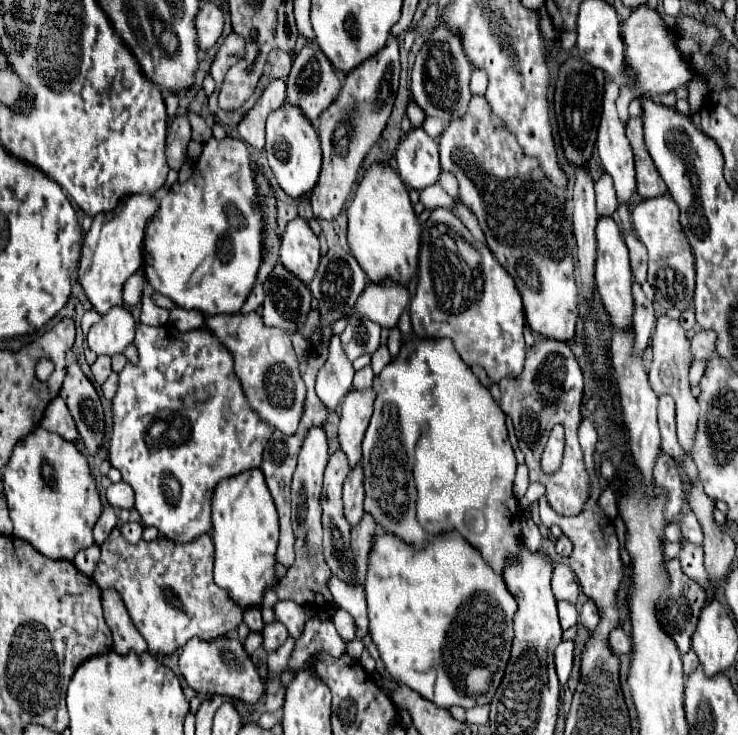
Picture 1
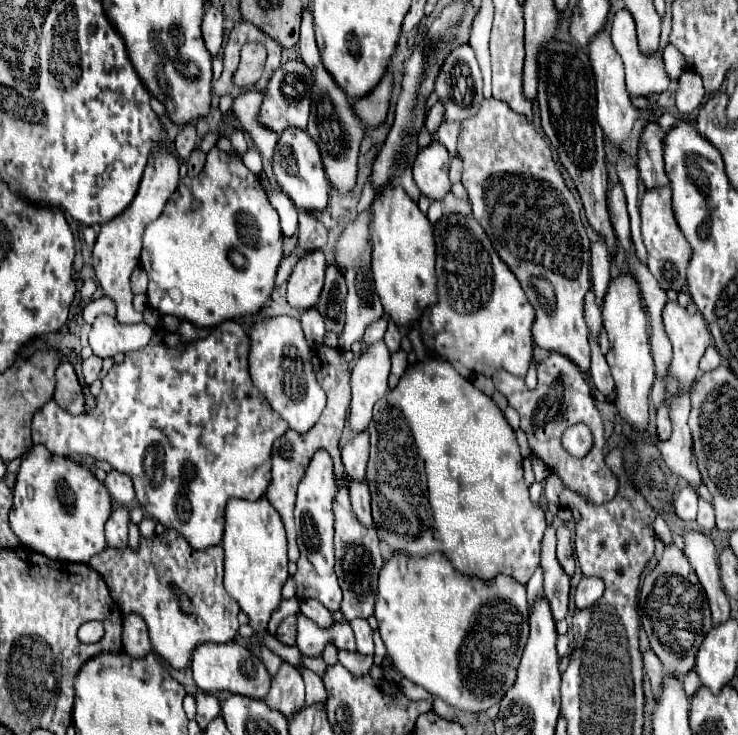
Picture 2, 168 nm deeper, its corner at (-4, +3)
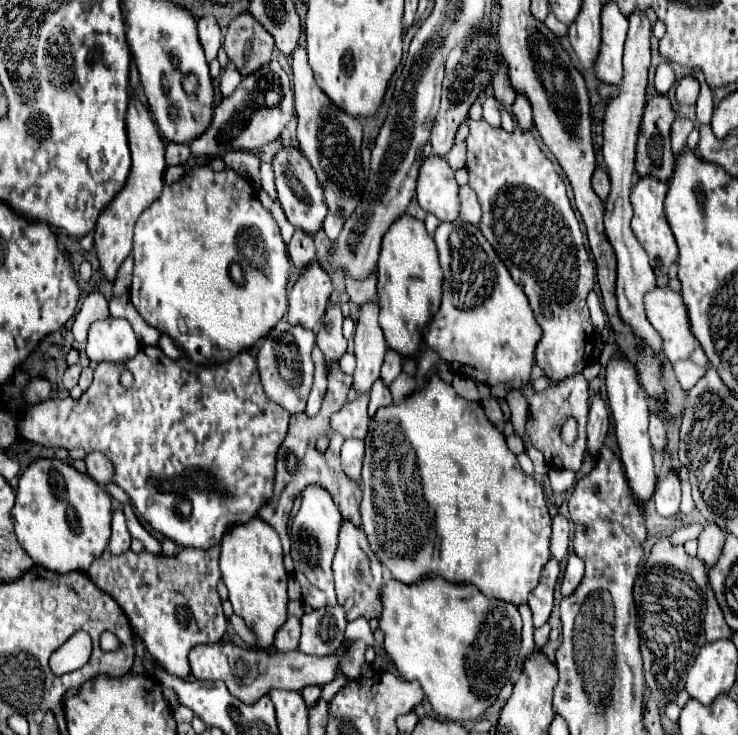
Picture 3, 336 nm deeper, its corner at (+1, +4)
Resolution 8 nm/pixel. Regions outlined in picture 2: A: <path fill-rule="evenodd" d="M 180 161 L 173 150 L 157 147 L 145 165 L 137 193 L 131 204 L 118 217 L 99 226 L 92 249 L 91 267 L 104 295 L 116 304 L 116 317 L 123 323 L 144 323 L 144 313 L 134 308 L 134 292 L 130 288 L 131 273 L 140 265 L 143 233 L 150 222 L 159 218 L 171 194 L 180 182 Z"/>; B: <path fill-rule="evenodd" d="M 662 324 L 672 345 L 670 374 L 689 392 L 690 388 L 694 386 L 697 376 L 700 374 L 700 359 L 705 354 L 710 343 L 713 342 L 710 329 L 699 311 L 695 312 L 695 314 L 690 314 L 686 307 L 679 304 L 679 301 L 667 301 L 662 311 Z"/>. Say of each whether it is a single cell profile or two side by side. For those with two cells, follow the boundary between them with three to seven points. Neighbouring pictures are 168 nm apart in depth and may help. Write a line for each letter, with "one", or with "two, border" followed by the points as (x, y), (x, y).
A: one
B: one

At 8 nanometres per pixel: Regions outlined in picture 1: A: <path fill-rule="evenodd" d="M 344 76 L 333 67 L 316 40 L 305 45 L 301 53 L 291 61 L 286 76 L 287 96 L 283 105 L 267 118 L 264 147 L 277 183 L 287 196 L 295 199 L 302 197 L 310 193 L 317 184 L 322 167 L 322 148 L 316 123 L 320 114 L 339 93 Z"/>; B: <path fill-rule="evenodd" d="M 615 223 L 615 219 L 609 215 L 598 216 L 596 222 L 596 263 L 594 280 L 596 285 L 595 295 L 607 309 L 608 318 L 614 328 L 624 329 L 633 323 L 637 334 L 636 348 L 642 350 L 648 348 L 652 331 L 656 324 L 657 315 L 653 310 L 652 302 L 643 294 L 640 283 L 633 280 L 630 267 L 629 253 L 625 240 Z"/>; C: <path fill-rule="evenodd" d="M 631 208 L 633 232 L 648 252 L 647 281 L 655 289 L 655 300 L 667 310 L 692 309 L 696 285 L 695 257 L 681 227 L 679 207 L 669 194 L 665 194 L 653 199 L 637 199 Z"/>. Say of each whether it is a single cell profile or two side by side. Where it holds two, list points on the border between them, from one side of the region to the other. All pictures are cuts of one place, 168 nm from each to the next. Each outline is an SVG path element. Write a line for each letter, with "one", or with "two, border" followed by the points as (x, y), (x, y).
A: two, border (285, 103), (297, 106), (315, 123)
B: two, border (632, 279), (633, 301), (633, 322)
C: one

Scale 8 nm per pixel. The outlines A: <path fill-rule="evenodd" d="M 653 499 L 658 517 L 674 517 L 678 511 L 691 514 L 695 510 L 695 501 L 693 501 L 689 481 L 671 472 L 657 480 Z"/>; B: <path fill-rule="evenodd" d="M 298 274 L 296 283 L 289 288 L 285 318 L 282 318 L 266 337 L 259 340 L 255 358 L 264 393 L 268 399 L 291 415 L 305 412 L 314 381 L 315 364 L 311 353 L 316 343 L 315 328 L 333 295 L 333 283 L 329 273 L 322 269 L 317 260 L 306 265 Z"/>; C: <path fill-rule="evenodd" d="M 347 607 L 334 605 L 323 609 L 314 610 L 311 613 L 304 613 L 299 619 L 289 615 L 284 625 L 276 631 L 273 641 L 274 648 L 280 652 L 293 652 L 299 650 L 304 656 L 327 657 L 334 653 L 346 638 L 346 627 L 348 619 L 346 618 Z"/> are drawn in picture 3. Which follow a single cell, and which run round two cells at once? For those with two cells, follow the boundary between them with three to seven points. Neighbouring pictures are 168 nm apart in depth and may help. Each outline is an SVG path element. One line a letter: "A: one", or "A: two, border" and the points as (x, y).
A: two, border (679, 477), (681, 494), (681, 510)
B: two, border (284, 318), (291, 324), (299, 324), (314, 330)
C: two, border (301, 619), (300, 635), (298, 637), (299, 649)

